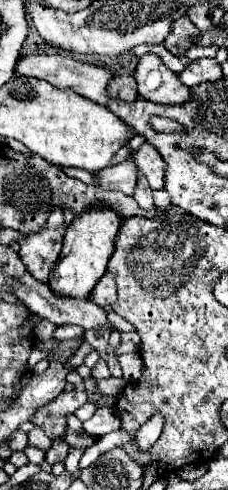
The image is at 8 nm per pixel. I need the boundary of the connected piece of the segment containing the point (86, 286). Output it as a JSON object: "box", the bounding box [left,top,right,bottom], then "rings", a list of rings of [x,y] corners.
{"box":[49,203,123,299],"rings":[[[103,203],[91,205],[87,211],[83,211],[79,217],[71,221],[71,225],[65,231],[61,257],[57,259],[49,275],[49,287],[57,295],[77,297],[77,299],[87,299],[91,295],[93,287],[107,271],[107,263],[115,251],[115,239],[119,235],[121,221],[123,217],[115,213],[115,209],[105,207]]]}

